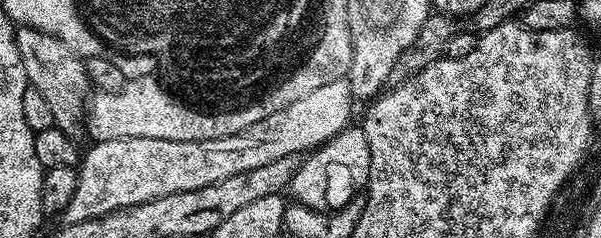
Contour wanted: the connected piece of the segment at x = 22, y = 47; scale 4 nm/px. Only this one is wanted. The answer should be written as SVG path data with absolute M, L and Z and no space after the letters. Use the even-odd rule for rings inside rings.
M17 28L16 46L18 55L22 57L22 67L28 76L29 86L36 89L42 99L46 99L50 111L54 114L55 128L69 135L76 135L79 129L81 132L82 110L90 93L84 61L77 57L74 51L70 51L60 39L54 39L54 35L46 35L37 29Z

